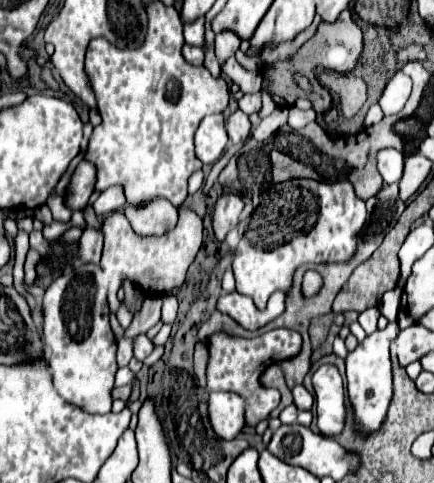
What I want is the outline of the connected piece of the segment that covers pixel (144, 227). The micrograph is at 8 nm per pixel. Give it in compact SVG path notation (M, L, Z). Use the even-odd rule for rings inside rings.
M151 198L145 204L125 204L125 216L133 230L141 236L163 234L171 230L177 222L177 208L167 198Z

